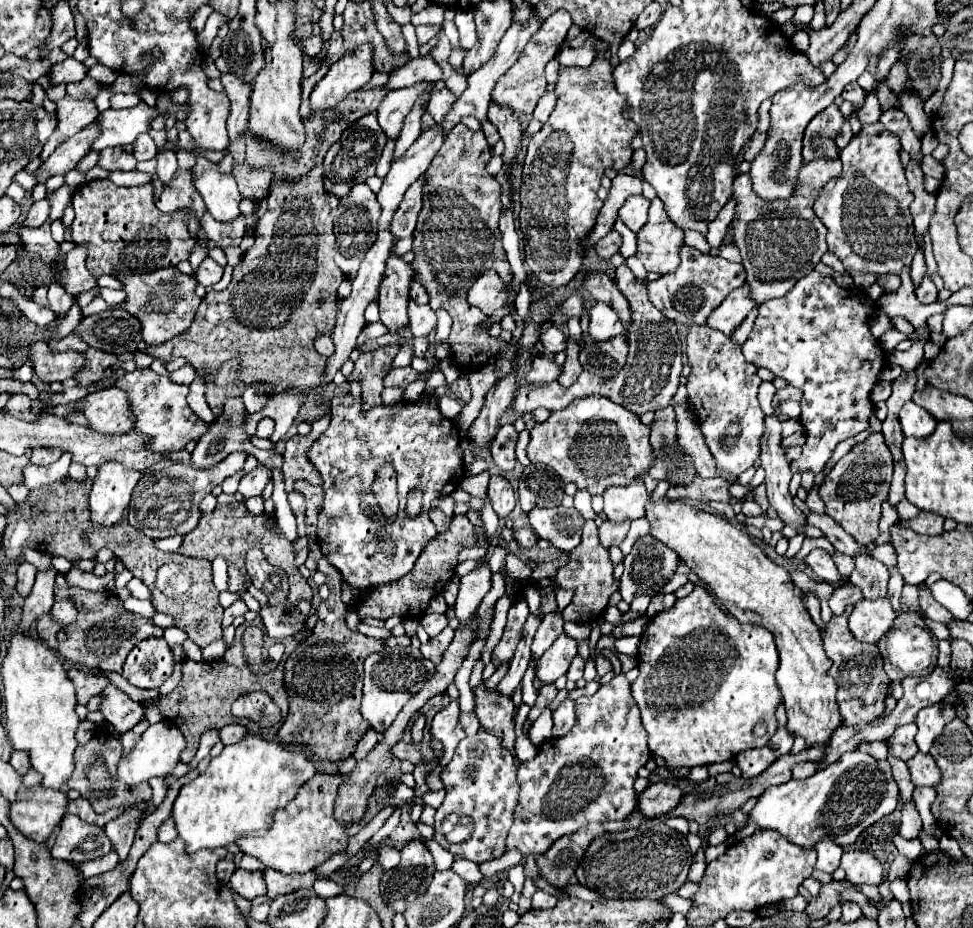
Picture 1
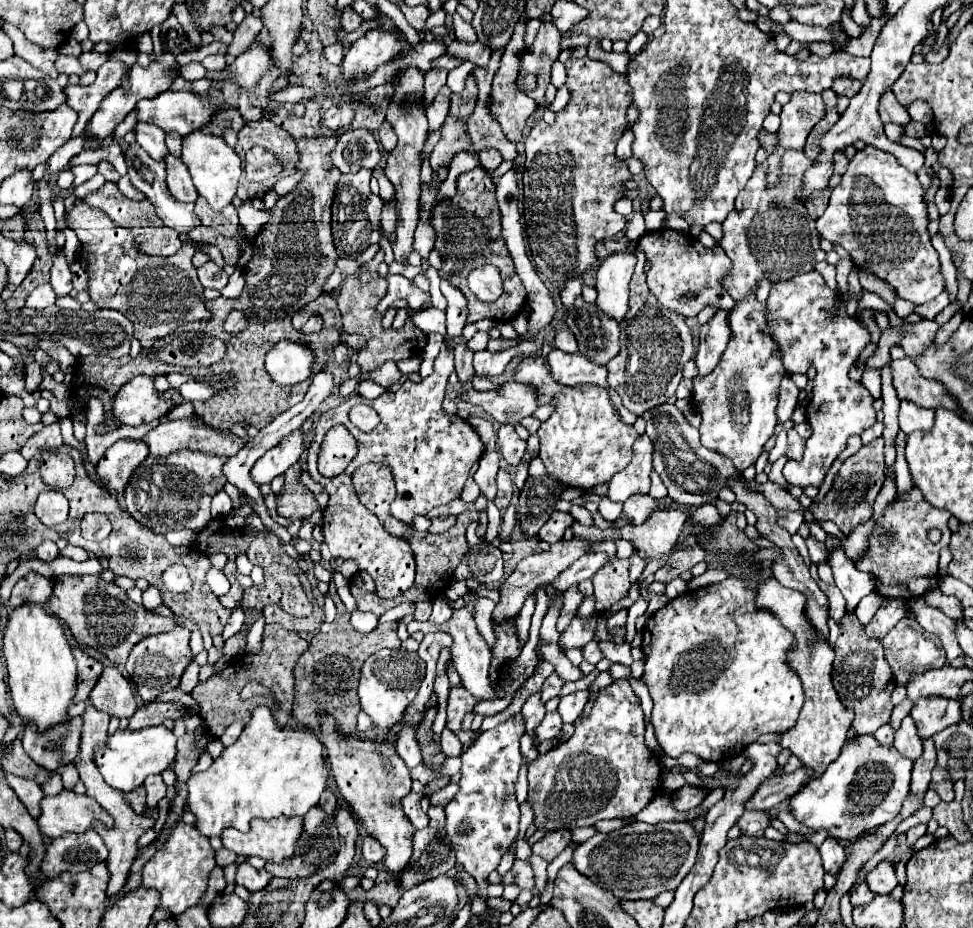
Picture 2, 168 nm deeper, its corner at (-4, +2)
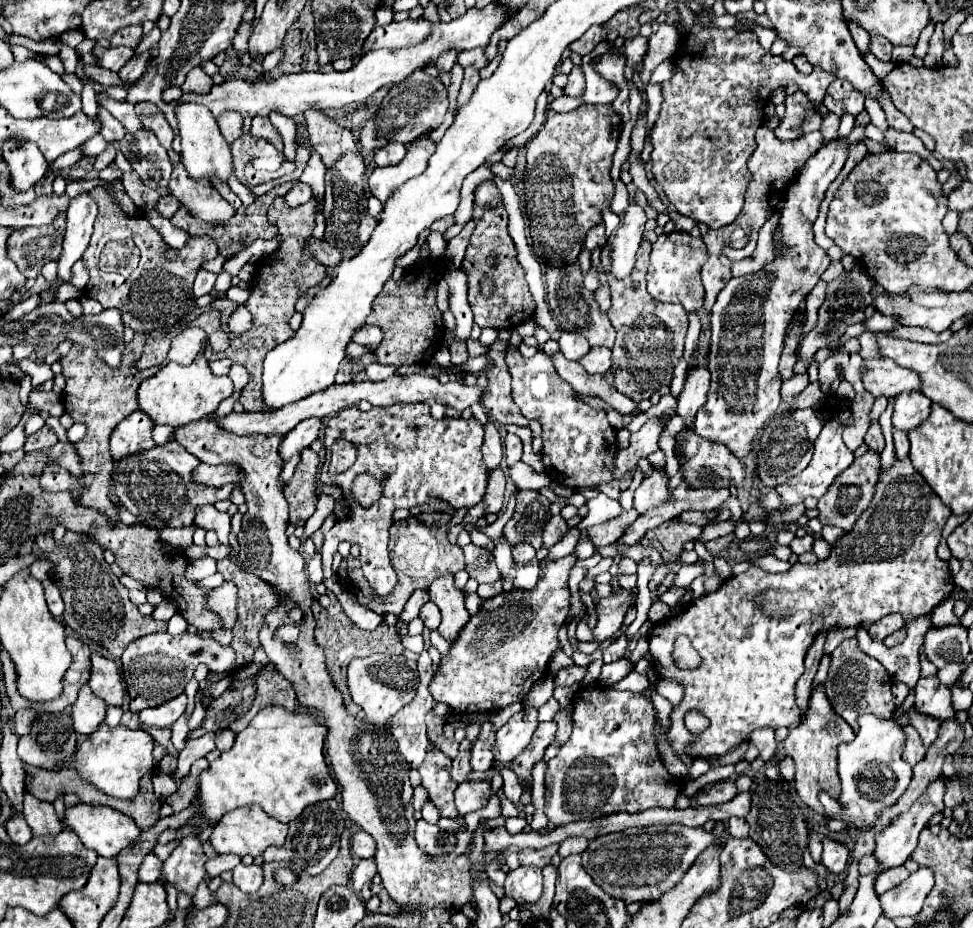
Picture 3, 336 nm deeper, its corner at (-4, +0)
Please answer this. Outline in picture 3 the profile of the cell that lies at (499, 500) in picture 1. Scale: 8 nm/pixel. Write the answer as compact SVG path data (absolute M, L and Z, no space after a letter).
M494 468L488 474L488 486L482 500L484 512L498 514L502 510L502 500L504 500L504 472L500 468Z

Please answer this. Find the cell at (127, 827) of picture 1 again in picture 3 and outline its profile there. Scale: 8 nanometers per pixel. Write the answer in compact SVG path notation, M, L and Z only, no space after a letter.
M204 734L200 738L190 738L186 748L180 752L180 758L178 758L178 768L174 772L174 776L178 778L184 778L188 776L190 772L190 766L194 760L198 758L204 758L208 752L212 752L216 746L214 746L214 734Z

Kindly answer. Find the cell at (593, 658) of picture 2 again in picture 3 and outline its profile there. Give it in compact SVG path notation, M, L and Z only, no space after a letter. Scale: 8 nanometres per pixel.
M622 634L618 636L616 642L612 642L606 650L604 650L604 662L616 662L616 660L622 660L626 656L626 648L628 648L628 638Z

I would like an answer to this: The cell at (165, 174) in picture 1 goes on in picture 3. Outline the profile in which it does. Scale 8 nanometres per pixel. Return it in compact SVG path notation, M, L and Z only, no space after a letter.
M104 92L98 94L98 104L100 104L104 110L108 110L108 112L110 112L110 114L130 132L130 134L144 128L144 126L140 124L140 120L138 120L136 112L134 112L134 104L118 102L118 100L110 98L110 96L106 96Z

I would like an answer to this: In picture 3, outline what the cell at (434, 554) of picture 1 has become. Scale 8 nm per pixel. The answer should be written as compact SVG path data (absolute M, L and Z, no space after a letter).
M456 510L446 526L428 526L428 524L422 524L416 516L408 516L406 520L394 522L394 526L390 528L390 552L392 552L392 566L396 570L398 583L388 596L376 596L376 592L372 592L368 580L364 578L364 574L360 570L360 560L358 558L348 556L348 558L342 560L342 564L338 568L340 580L344 584L348 584L348 590L352 594L356 594L360 604L368 606L376 614L380 614L380 616L384 616L388 612L400 614L404 610L406 600L416 589L428 590L432 582L436 578L440 578L444 572L464 570L464 552L462 552L462 548L458 544L450 544L448 538L446 538L450 526L458 524L464 514L466 514L466 510Z

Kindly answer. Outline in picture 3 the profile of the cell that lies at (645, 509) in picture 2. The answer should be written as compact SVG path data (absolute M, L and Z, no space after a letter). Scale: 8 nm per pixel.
M654 470L634 492L634 508L644 514L650 508L656 508L668 498L668 474L666 470Z

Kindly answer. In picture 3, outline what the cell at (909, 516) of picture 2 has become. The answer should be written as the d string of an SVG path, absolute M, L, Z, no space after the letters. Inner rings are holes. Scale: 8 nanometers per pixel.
M906 458L906 460L896 460L888 470L880 468L880 480L876 482L876 492L874 492L874 498L872 498L872 504L864 510L864 516L860 516L860 520L856 520L854 528L850 532L846 532L836 544L832 544L832 552L828 556L828 560L818 560L814 566L804 566L804 564L794 564L788 572L782 572L782 574L768 574L764 572L762 568L750 564L750 568L744 572L744 574L738 574L738 576L732 576L728 580L722 582L722 586L712 592L712 594L706 594L694 602L690 602L688 610L678 616L678 618L670 618L670 620L664 620L664 622L658 622L652 632L650 632L650 652L654 656L654 668L658 672L660 678L668 678L668 680L676 680L680 684L684 684L686 692L684 692L684 700L674 706L672 710L672 726L668 730L668 738L672 742L672 748L678 752L678 754L684 754L684 752L694 752L696 756L720 756L724 752L728 752L730 748L746 742L750 738L750 732L756 730L756 728L780 728L780 726L786 726L786 728L792 728L800 722L800 708L796 706L796 700L794 700L794 686L796 686L796 680L802 676L804 672L804 658L806 658L806 652L808 648L812 646L814 638L822 632L828 632L830 628L848 628L848 626L858 626L862 622L876 622L880 620L882 616L886 614L892 614L892 612L900 612L904 616L904 620L912 620L912 618L918 618L918 616L928 616L932 614L932 610L942 602L946 600L952 592L954 592L954 578L952 578L952 572L948 568L948 562L946 560L940 560L938 554L936 554L936 548L940 544L940 538L942 538L942 528L948 520L948 516L952 514L952 510L940 502L940 498L936 496L936 492L932 492L932 488L928 486L928 482L922 480L922 476L916 472L916 468L912 466L912 462ZM680 634L686 634L692 642L692 646L698 650L698 654L702 656L702 666L696 668L696 670L680 670L676 668L674 660L672 660L672 648L674 648L674 640L680 636ZM688 710L700 710L708 720L710 720L710 726L708 730L704 730L700 736L692 738L692 734L686 730L684 726L684 714Z

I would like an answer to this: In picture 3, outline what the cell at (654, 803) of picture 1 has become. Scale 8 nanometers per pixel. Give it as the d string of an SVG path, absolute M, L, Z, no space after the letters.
M724 780L708 786L696 798L692 798L692 806L710 806L710 804L724 804L738 794L734 780Z

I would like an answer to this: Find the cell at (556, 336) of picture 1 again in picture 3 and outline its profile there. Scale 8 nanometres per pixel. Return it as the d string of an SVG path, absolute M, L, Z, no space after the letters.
M562 332L560 340L560 352L568 358L568 360L580 360L582 356L586 356L590 352L590 344L588 340L584 340L584 336L576 336L576 332Z

